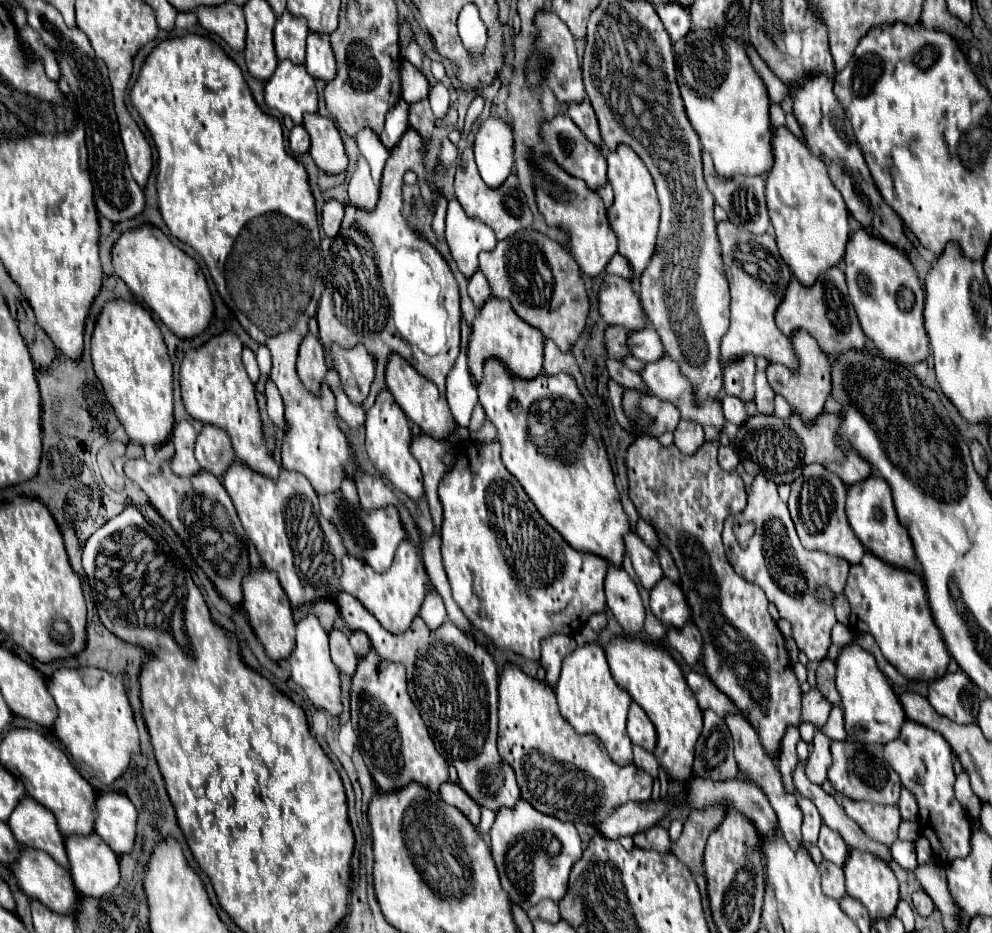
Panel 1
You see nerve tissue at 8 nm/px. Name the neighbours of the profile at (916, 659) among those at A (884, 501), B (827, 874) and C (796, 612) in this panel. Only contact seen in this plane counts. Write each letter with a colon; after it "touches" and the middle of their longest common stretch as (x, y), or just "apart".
A: touches (889, 563)
B: apart
C: touches (846, 578)

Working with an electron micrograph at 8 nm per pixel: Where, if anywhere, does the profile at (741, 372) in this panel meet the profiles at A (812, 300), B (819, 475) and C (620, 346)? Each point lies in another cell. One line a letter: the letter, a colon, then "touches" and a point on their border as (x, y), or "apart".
A: apart
B: apart
C: apart

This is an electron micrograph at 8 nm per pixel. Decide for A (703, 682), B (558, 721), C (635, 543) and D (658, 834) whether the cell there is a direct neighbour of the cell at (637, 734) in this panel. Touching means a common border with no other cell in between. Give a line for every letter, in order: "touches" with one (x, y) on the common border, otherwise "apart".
A: apart
B: apart
C: apart
D: apart

